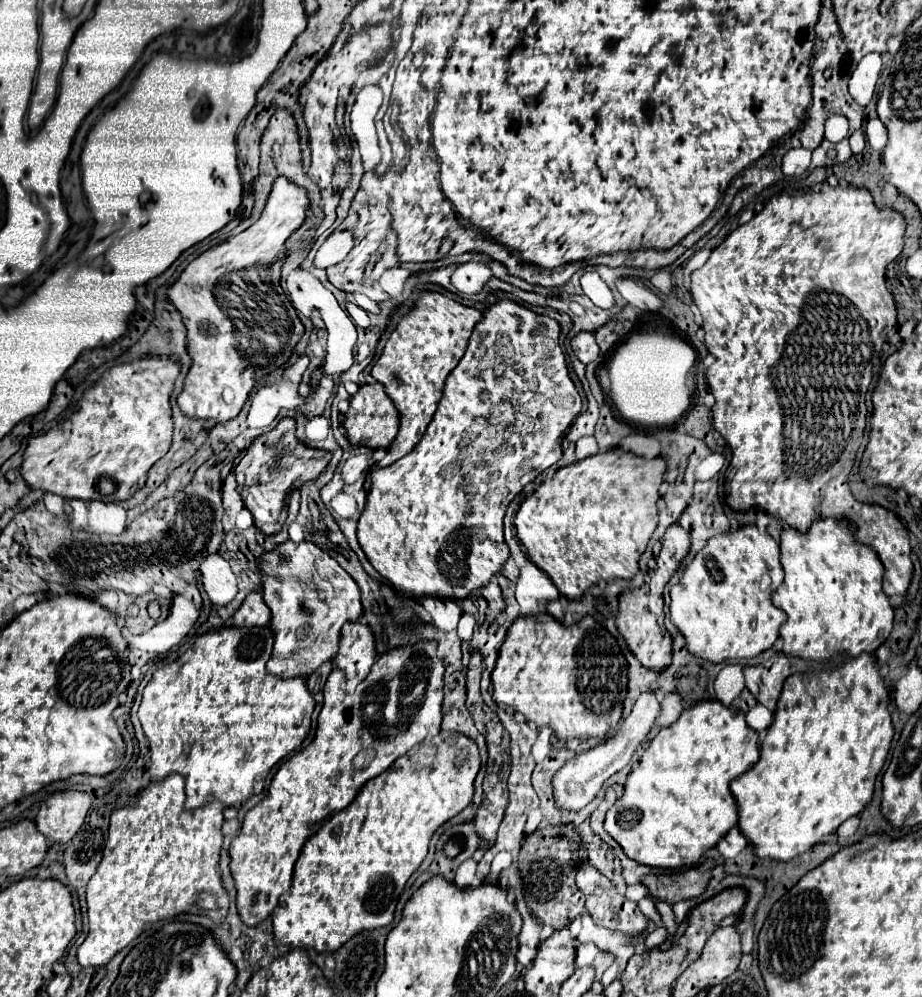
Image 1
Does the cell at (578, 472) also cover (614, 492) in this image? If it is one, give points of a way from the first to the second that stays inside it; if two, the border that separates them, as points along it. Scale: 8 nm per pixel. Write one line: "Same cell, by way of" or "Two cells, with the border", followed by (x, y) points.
Same cell, by way of (588, 466), (604, 484)

